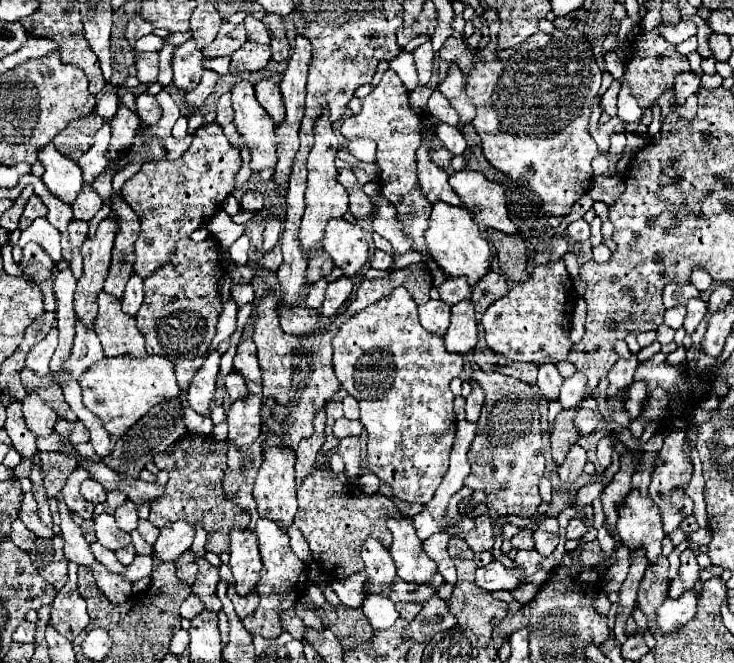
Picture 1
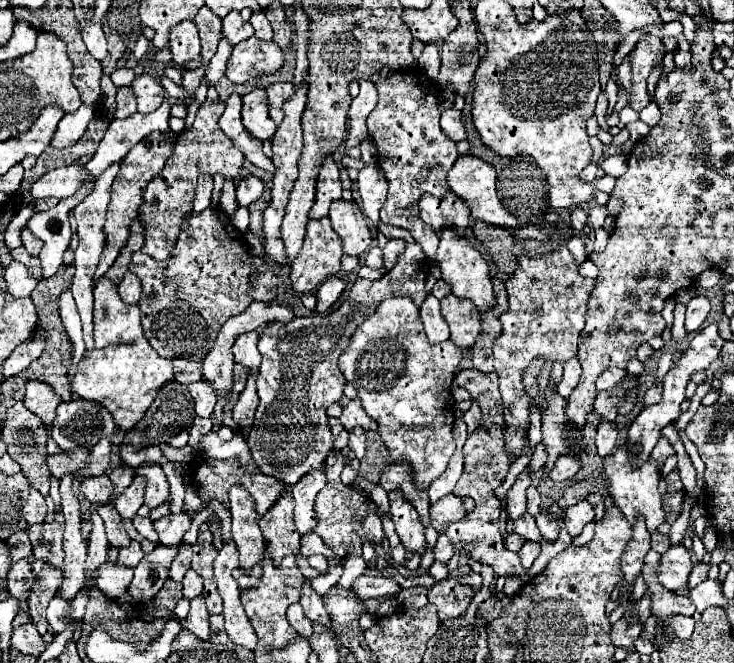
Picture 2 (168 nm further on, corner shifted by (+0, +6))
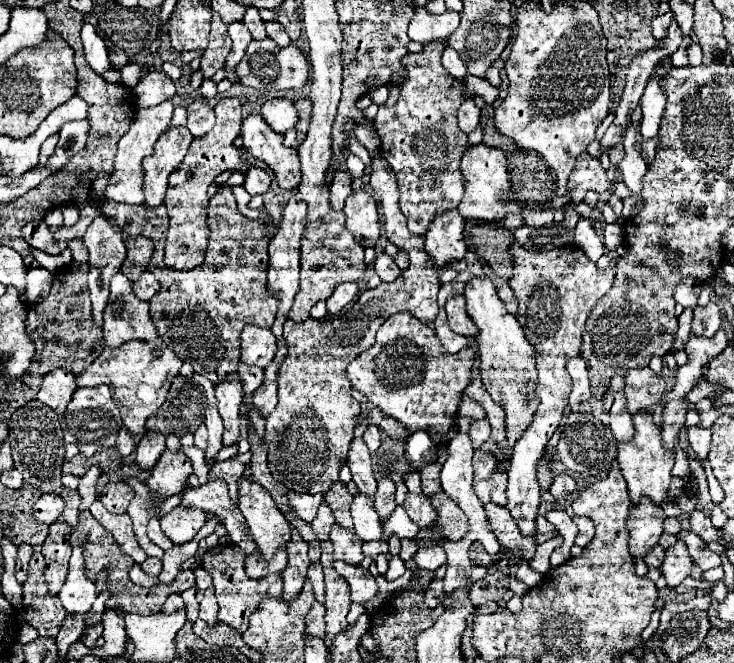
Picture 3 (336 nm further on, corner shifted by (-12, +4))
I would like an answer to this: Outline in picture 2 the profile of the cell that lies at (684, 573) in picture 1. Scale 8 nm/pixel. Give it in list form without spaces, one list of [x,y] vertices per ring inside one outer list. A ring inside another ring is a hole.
[[[682,544],[672,546],[660,560],[658,580],[668,590],[680,590],[688,584],[688,576],[692,570],[692,554]]]

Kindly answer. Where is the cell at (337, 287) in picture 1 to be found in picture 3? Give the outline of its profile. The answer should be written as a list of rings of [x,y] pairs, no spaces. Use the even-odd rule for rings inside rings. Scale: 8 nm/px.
[[[344,282],[336,288],[336,292],[326,300],[328,306],[328,314],[336,314],[340,312],[348,302],[352,302],[352,298],[358,294],[358,284],[356,282]]]

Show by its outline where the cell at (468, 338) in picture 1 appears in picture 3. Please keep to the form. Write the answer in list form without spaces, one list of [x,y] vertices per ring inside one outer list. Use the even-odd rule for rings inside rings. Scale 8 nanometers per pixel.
[[[450,296],[450,300],[446,302],[446,312],[448,312],[448,324],[452,328],[452,332],[462,334],[466,338],[474,338],[476,336],[476,324],[472,324],[472,318],[468,316],[466,308],[464,308],[464,296]]]

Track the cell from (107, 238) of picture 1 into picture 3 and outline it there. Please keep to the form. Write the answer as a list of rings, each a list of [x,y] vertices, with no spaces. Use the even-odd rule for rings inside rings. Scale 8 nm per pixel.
[[[186,126],[168,128],[168,132],[164,132],[158,138],[154,146],[154,154],[144,158],[142,164],[144,164],[146,206],[154,208],[164,202],[164,194],[168,188],[168,176],[170,172],[178,168],[180,160],[184,160],[192,138],[194,136],[188,132]]]

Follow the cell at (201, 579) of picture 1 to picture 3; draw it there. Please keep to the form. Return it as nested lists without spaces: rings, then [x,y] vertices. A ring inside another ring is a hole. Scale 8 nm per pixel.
[[[220,544],[212,550],[208,550],[202,558],[202,568],[208,570],[214,580],[214,590],[216,590],[216,598],[218,598],[218,606],[220,606],[218,620],[232,626],[240,634],[248,628],[250,614],[258,608],[258,604],[260,604],[260,600],[264,600],[264,596],[282,598],[282,574],[270,574],[268,578],[260,578],[260,580],[248,578],[244,572],[244,550],[240,550],[234,544],[226,544],[226,546]]]

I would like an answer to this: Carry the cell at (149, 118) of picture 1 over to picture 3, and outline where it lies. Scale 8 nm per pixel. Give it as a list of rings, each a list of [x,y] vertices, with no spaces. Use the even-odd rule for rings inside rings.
[[[148,70],[134,88],[136,104],[142,108],[156,106],[164,100],[170,100],[176,94],[176,84],[164,72]]]

